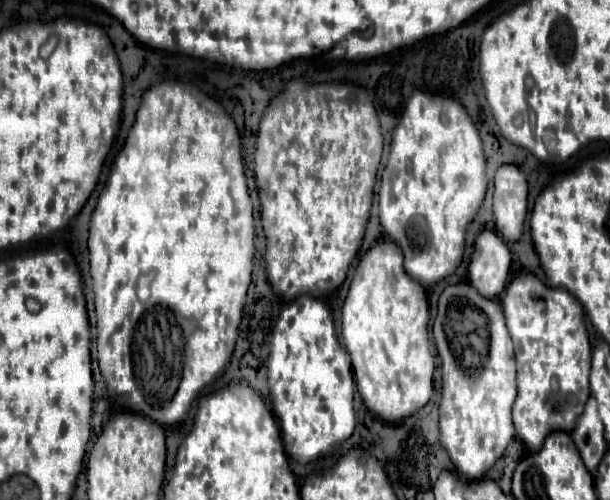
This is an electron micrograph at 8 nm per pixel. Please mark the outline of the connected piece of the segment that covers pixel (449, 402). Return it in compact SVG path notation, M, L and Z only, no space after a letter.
M470 282L448 284L438 300L438 316L432 328L438 356L442 360L442 400L440 400L440 444L448 450L456 470L468 478L482 478L504 454L516 430L512 424L512 404L516 398L516 360L506 330L502 306L496 298L484 298Z

